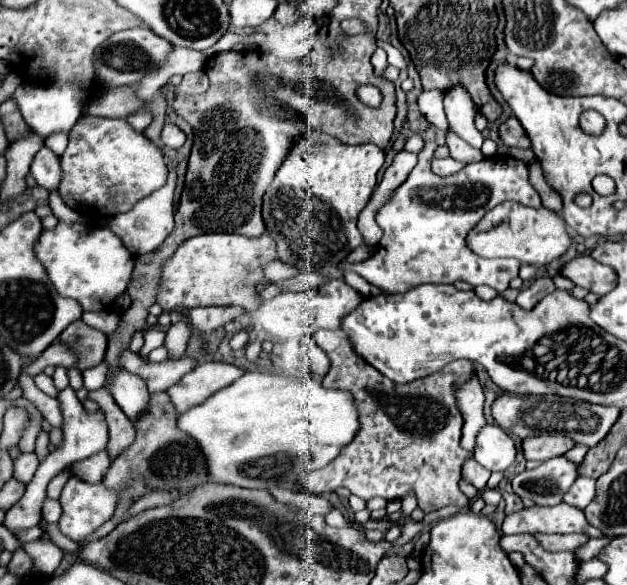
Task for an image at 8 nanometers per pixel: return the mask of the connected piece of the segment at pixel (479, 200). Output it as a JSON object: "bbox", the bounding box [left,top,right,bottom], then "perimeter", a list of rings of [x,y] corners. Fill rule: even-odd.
{"bbox":[346,141,542,295],"perimeter":[[[426,141],[426,147],[418,155],[418,165],[414,167],[414,171],[410,173],[406,183],[400,185],[392,193],[390,201],[378,211],[376,221],[382,227],[384,237],[378,243],[376,253],[358,265],[346,265],[346,269],[358,273],[370,285],[384,289],[388,295],[404,293],[410,287],[416,287],[422,283],[454,283],[454,281],[466,281],[474,287],[488,285],[488,287],[496,289],[498,293],[504,293],[508,289],[510,279],[514,279],[518,275],[520,263],[516,259],[482,259],[482,257],[474,255],[466,247],[466,235],[498,203],[518,201],[522,205],[530,205],[536,209],[542,207],[540,195],[528,181],[528,165],[524,161],[518,161],[512,157],[488,157],[488,159],[482,159],[480,163],[466,165],[462,171],[458,171],[450,177],[438,177],[430,171],[430,159],[434,155],[434,149],[436,149],[436,143]]]}

